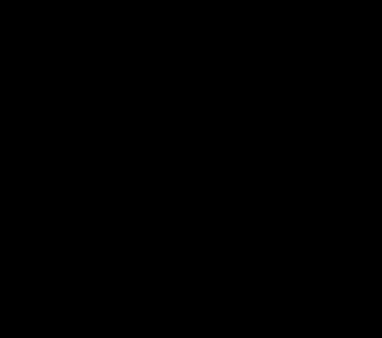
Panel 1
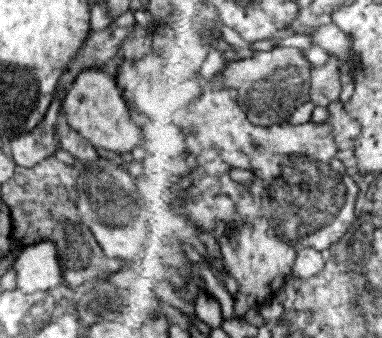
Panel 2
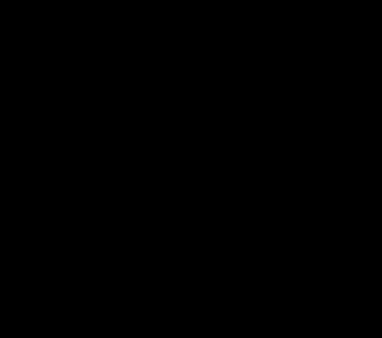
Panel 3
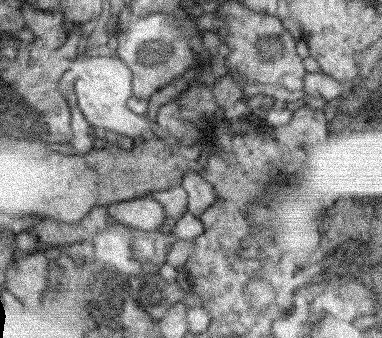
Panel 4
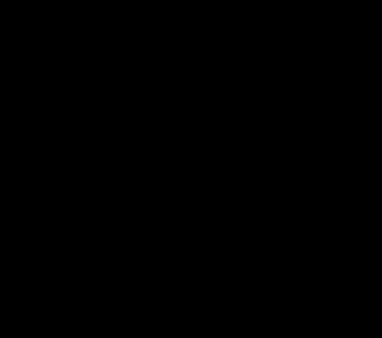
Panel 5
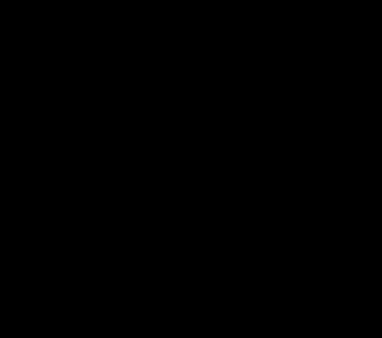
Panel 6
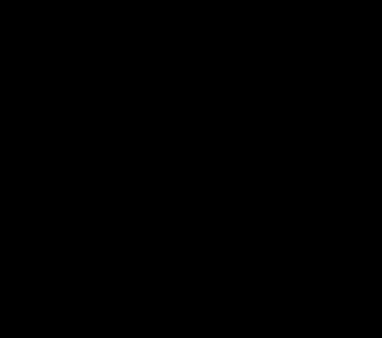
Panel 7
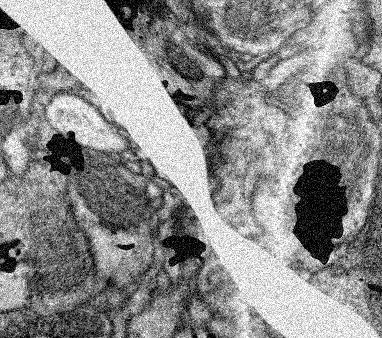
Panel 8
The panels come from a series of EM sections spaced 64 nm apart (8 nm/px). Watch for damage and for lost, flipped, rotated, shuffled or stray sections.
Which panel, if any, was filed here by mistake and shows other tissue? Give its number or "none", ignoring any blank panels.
none

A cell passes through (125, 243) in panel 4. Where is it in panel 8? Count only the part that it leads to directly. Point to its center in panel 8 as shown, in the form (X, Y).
(6, 290)

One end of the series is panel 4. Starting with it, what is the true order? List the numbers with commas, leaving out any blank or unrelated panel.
4, 2, 8

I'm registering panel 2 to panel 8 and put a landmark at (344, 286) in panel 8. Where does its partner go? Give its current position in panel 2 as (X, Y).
(326, 297)

